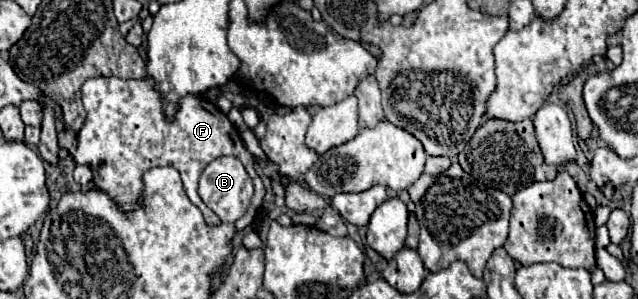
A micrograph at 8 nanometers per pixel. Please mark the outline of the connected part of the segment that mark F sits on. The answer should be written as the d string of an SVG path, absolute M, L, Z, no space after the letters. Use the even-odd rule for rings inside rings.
M94 77L82 85L82 103L86 121L78 131L72 159L78 165L88 165L92 171L98 171L98 189L106 191L120 205L120 209L128 211L138 205L144 171L160 165L172 165L180 171L186 195L194 205L200 207L206 223L220 225L220 217L210 207L206 207L198 195L198 177L212 159L234 155L242 161L254 181L252 203L246 215L236 221L236 231L242 231L252 223L258 207L262 205L264 185L254 171L252 155L244 147L240 133L212 101L206 101L198 95L184 95L176 103L174 119L168 119L164 115L164 95L160 89L156 89L152 79L126 81L118 77Z

